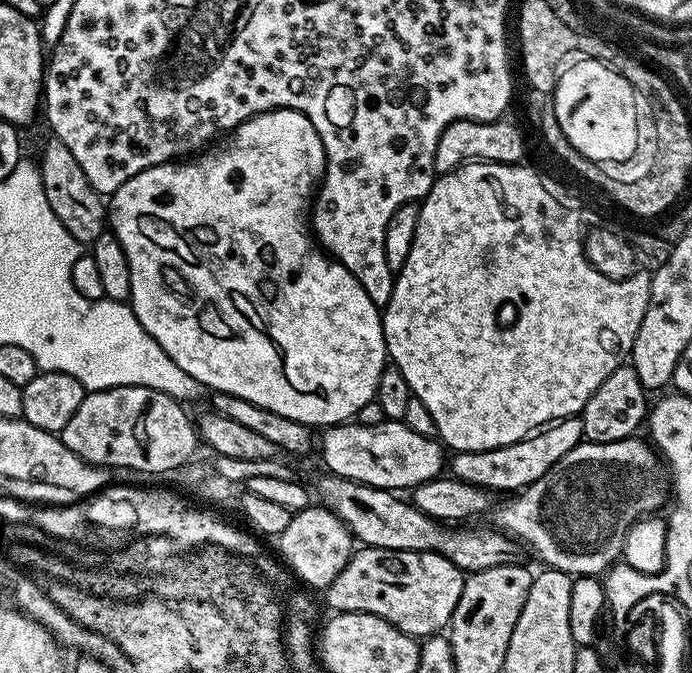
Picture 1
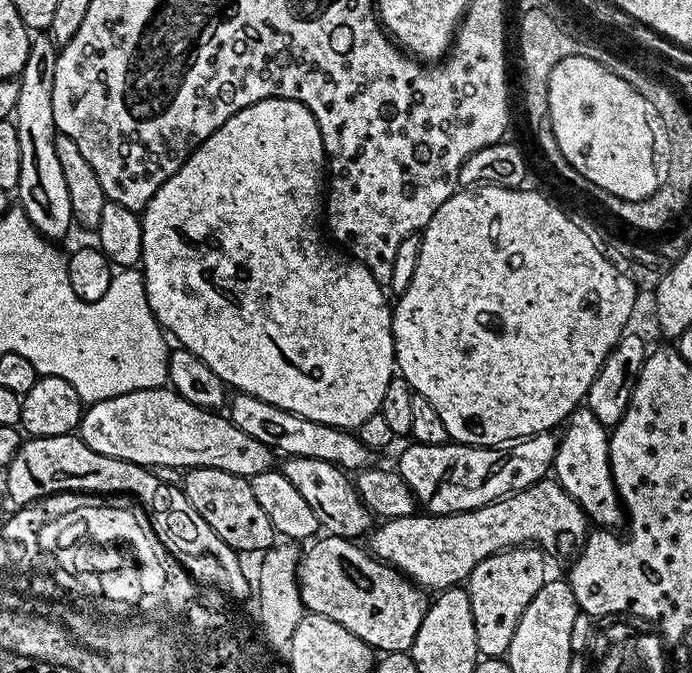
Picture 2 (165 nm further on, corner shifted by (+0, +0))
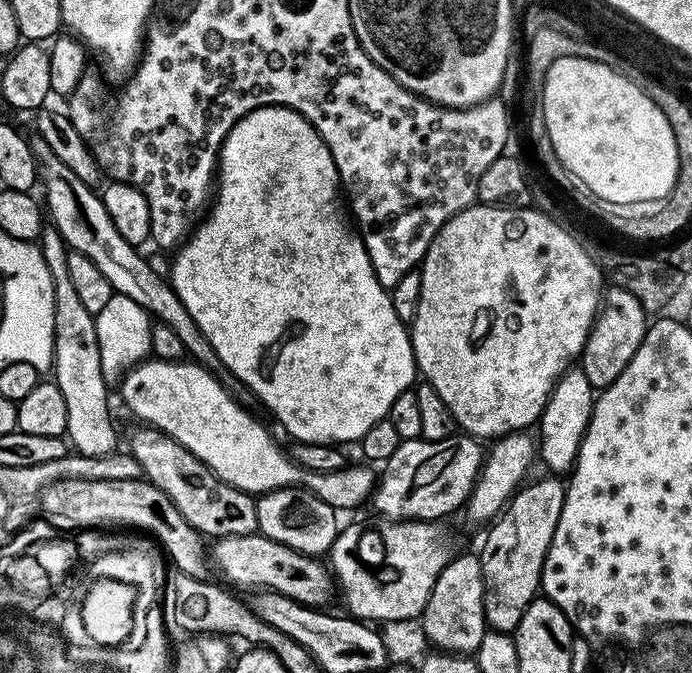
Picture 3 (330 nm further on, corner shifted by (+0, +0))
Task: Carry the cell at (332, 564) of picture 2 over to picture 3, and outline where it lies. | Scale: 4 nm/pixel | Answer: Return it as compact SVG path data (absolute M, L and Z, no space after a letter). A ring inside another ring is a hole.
M222 536L210 548L210 564L220 571L219 579L233 589L256 588L277 592L286 598L306 604L310 608L323 609L338 592L338 584L323 559L307 556L290 546L282 546L270 538L261 536Z

